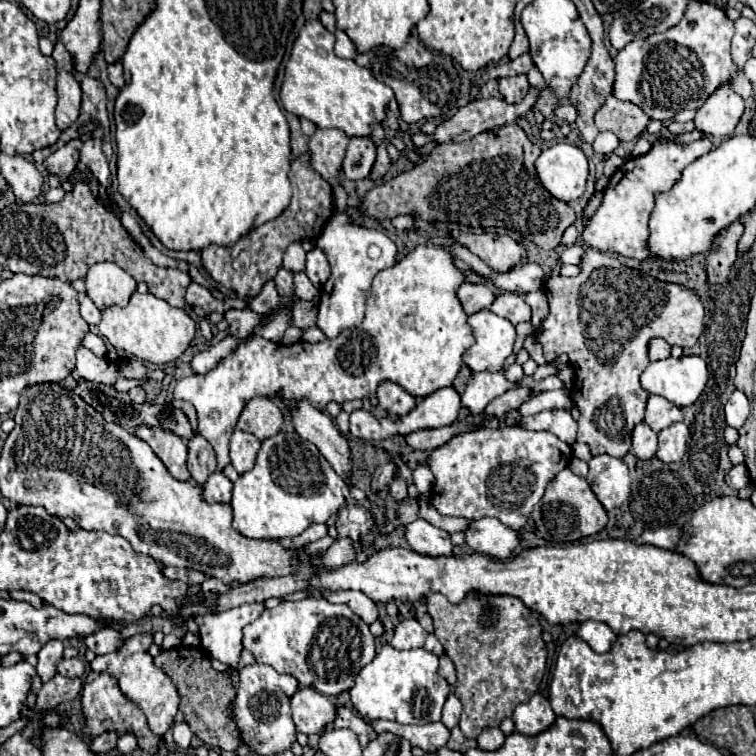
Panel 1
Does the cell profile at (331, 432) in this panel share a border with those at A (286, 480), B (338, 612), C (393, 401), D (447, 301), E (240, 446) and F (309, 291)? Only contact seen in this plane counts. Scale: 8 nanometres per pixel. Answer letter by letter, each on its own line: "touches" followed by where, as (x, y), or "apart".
A: touches (322, 455)
B: apart
C: apart
D: touches (310, 404)
E: apart
F: apart

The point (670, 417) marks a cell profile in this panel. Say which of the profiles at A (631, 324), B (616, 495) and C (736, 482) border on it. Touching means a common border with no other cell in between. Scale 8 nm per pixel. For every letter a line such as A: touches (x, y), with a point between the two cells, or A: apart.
A: touches (645, 406)
B: apart
C: apart

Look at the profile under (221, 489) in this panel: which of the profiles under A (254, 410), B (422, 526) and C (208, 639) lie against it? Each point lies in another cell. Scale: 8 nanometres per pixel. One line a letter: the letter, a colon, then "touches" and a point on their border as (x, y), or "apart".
A: apart
B: apart
C: apart

